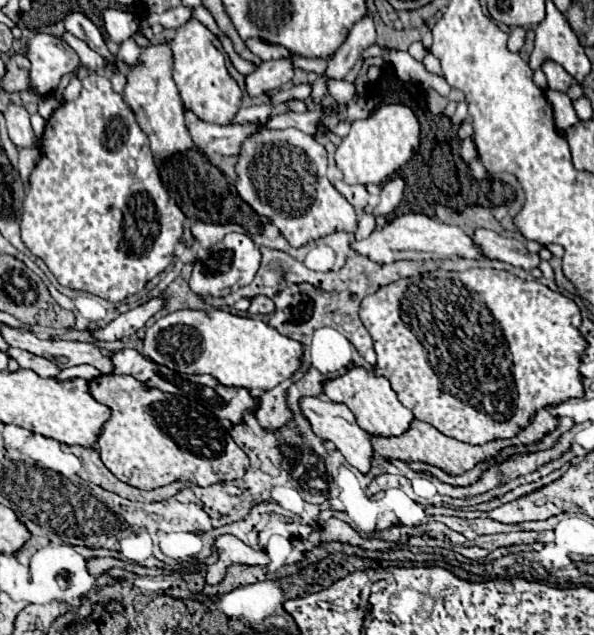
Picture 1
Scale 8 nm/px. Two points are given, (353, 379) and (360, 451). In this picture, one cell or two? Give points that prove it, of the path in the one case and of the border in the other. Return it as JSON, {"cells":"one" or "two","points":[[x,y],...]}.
{"cells":"two","points":[[323,395],[335,403],[342,403],[344,406],[347,406],[355,414],[357,425],[371,437]]}

